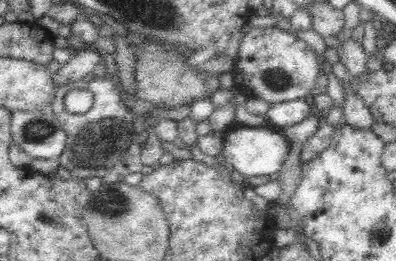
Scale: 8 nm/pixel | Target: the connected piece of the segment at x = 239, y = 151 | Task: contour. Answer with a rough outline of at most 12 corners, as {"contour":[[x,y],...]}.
{"contour":[[277,128],[224,130],[231,171],[278,174],[290,142]]}

